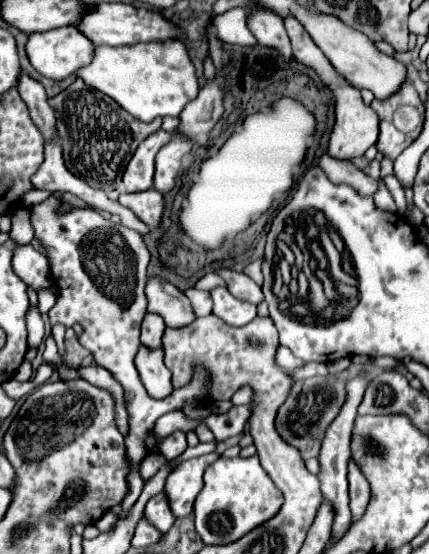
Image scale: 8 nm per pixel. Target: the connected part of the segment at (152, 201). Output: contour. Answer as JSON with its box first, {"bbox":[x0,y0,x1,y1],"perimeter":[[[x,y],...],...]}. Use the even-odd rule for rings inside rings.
{"bbox":[118,190,164,230],"perimeter":[[[144,190],[136,194],[120,194],[118,202],[130,208],[150,230],[160,228],[164,212],[164,196],[156,190]]]}

